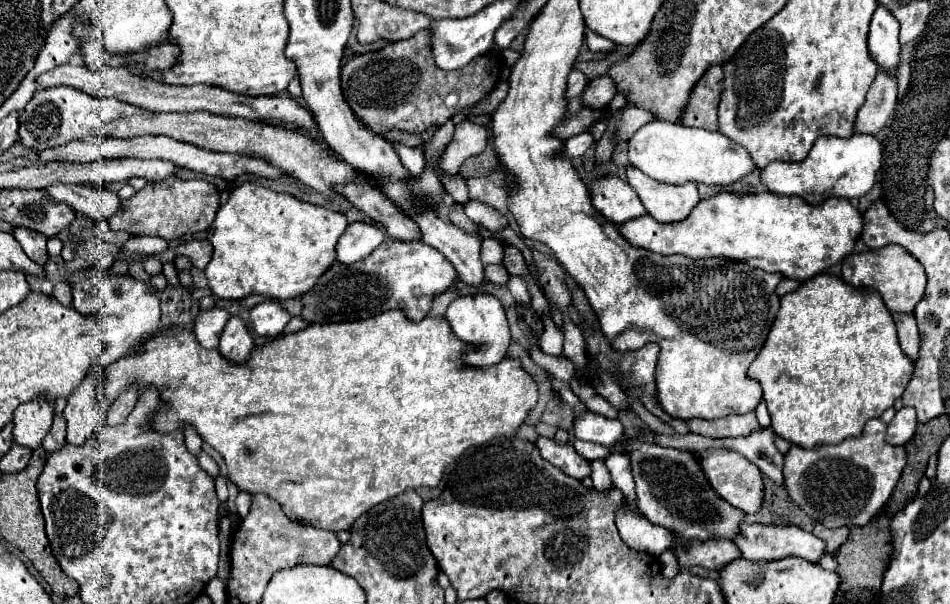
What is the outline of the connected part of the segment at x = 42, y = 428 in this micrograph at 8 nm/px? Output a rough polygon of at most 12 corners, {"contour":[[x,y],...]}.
{"contour":[[50,398],[14,412],[14,442],[38,448],[54,418]]}

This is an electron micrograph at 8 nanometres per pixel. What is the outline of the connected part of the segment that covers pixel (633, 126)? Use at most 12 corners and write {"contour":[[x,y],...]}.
{"contour":[[630,108],[624,112],[614,142],[628,138],[646,122],[658,120],[652,110]]}

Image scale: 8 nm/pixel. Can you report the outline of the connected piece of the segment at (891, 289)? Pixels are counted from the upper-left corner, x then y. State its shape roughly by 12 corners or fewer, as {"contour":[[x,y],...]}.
{"contour":[[898,244],[850,254],[842,278],[880,292],[890,312],[924,296],[920,262]]}

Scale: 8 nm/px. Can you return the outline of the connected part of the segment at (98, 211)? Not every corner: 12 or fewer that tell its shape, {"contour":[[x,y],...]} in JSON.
{"contour":[[82,184],[48,186],[48,196],[94,220],[120,212],[110,190]]}

